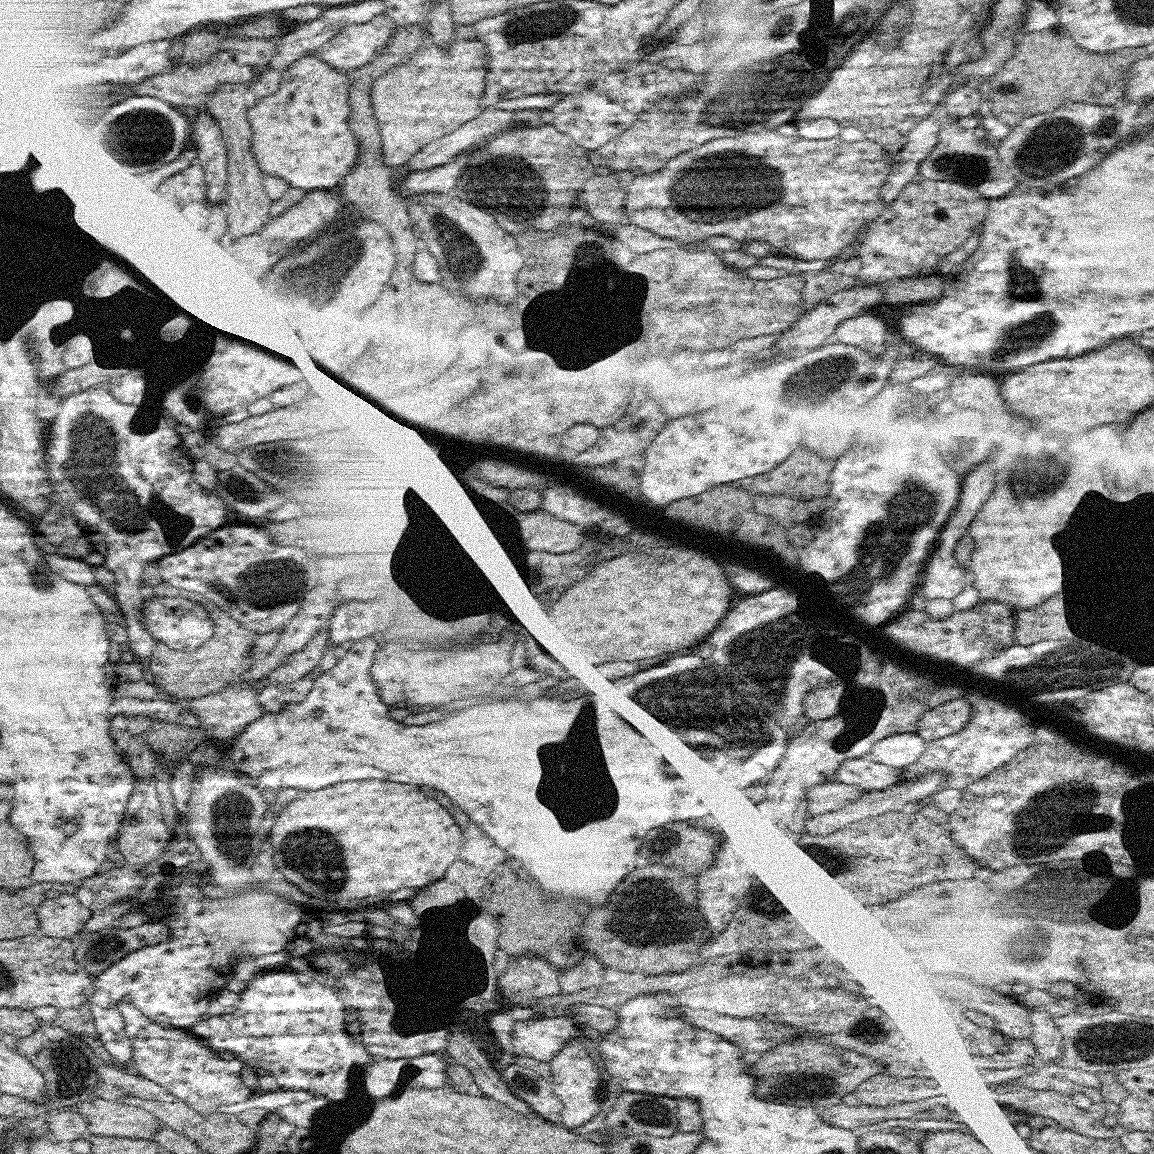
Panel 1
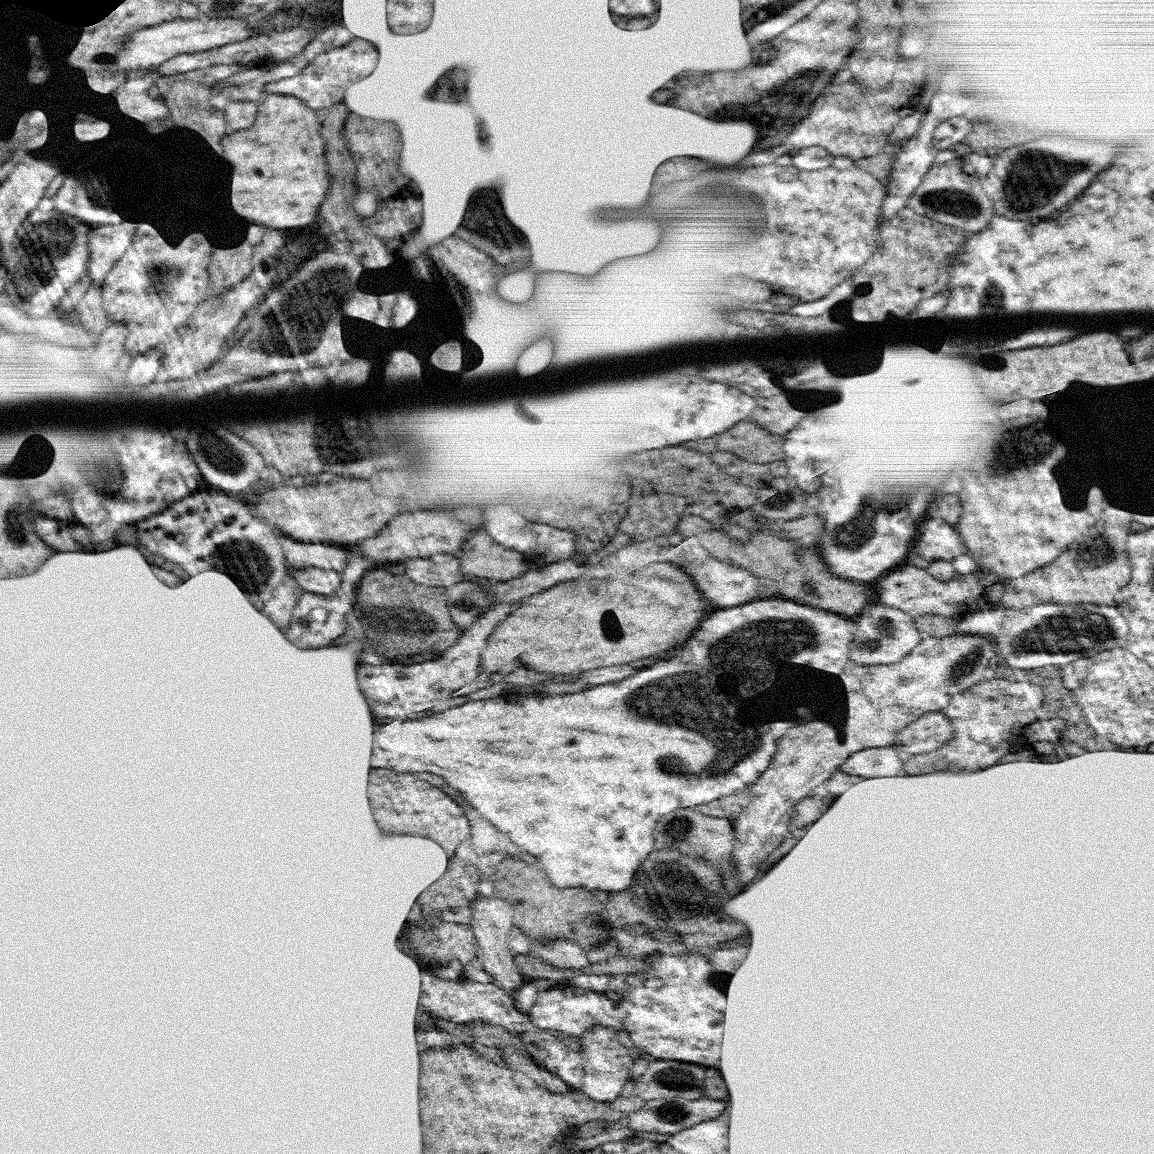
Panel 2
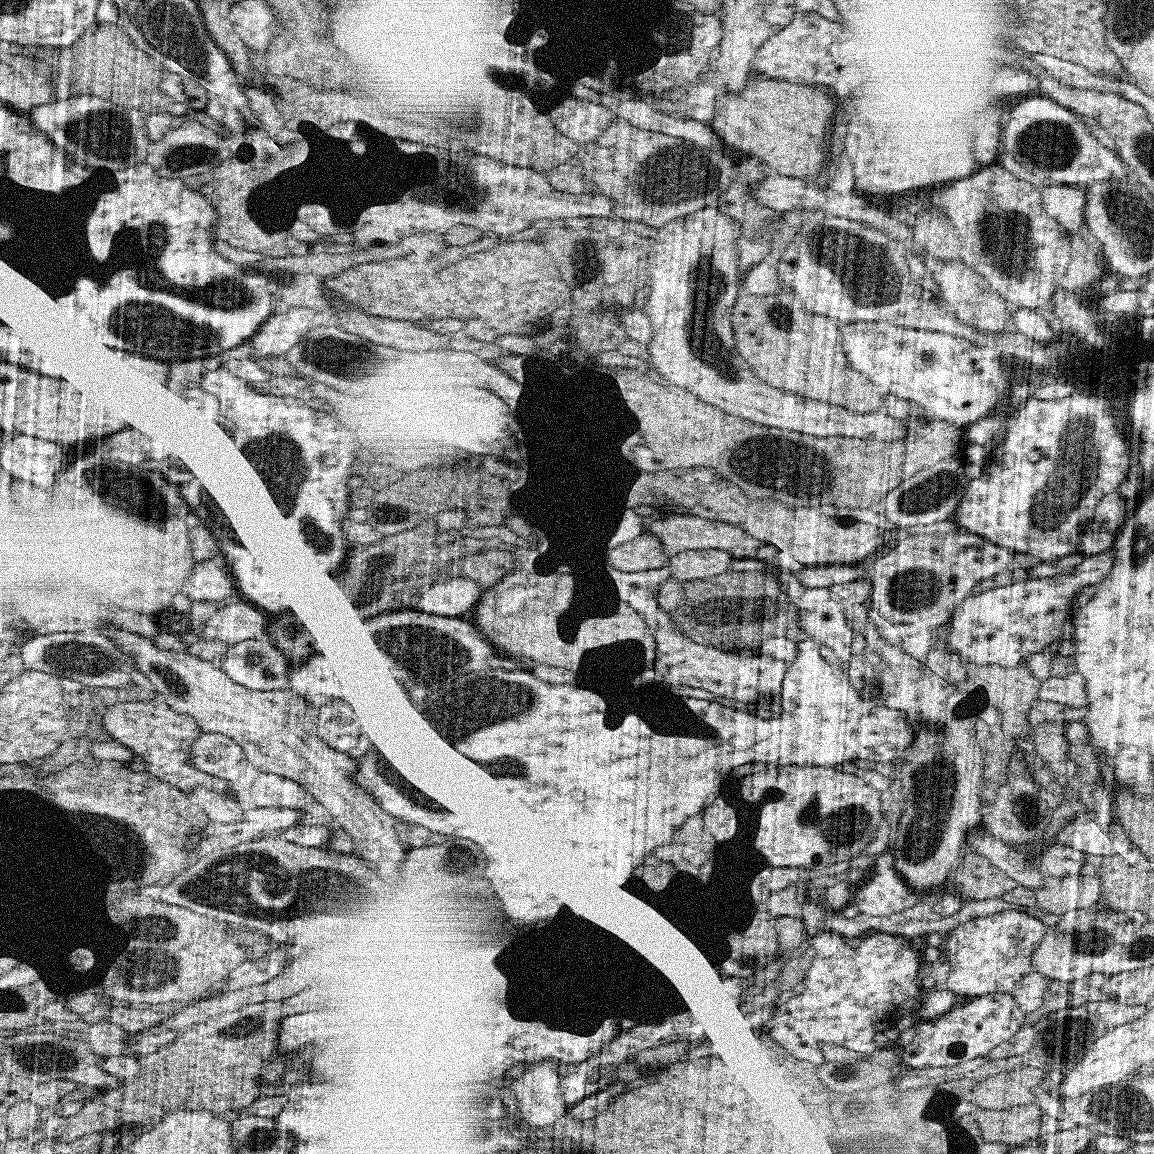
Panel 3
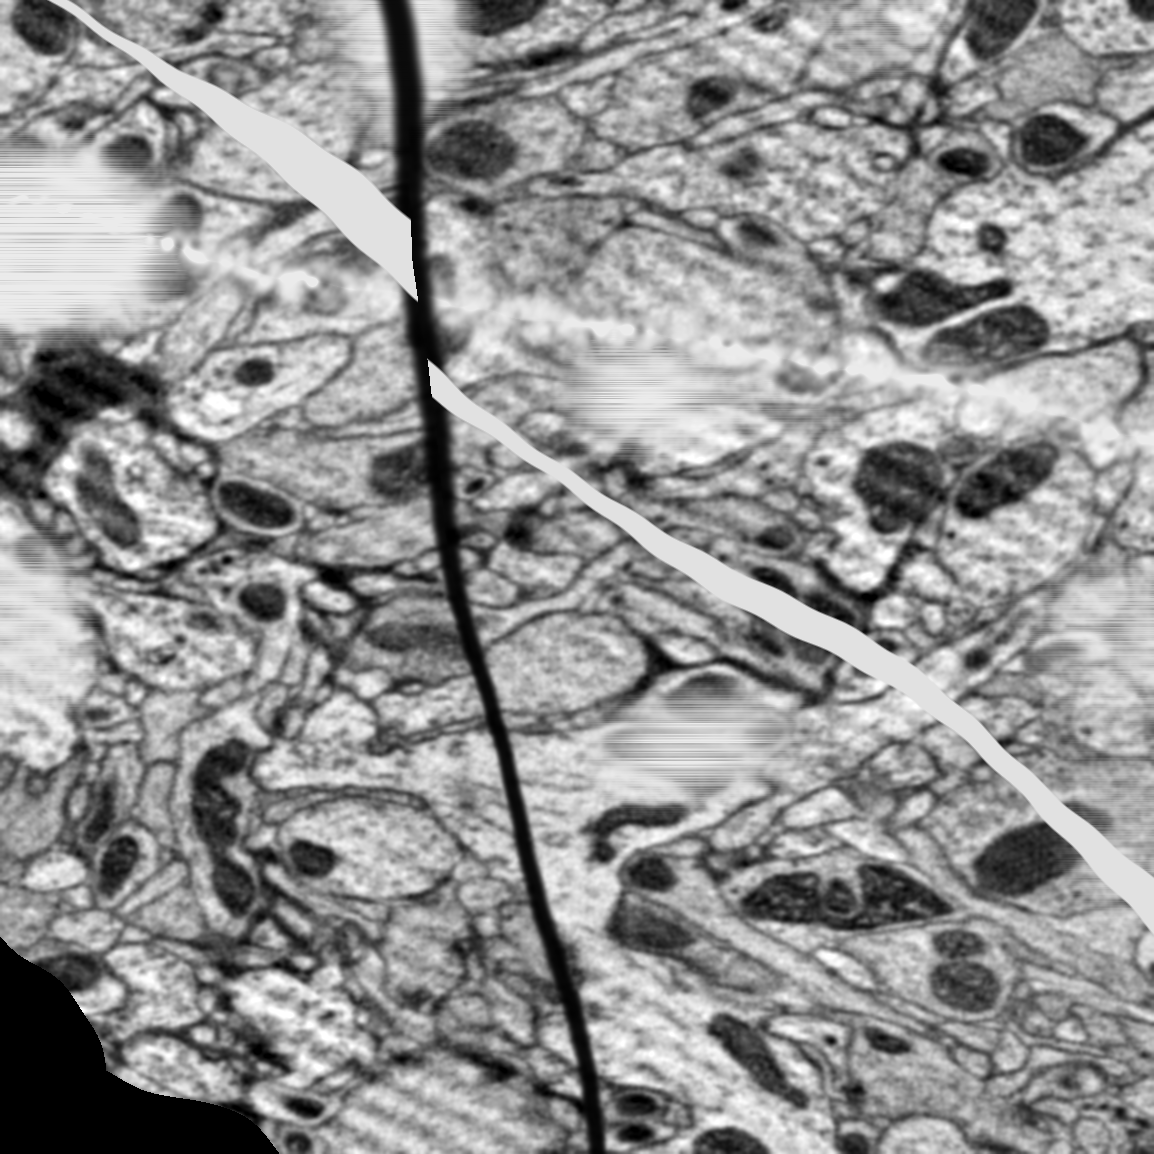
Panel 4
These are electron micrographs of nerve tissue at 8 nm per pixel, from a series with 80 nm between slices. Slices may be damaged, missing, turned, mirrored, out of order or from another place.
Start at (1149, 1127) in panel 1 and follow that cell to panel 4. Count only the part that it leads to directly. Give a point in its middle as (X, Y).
(1091, 1133)

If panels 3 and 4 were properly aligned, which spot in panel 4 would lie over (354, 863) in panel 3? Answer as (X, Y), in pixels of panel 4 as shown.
(757, 871)

